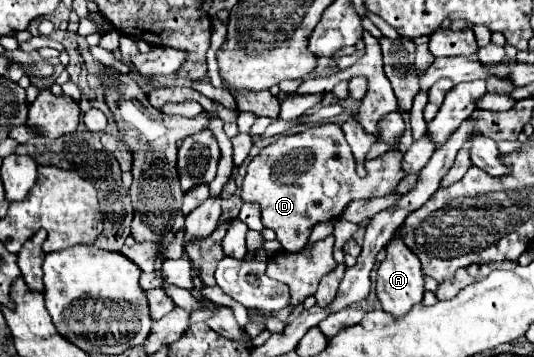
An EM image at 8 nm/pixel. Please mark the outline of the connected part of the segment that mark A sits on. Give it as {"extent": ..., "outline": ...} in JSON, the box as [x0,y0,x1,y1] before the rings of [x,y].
{"extent":[377,230,425,316],"outline":[[[401,230],[395,232],[395,236],[389,240],[389,244],[385,246],[387,256],[385,260],[379,264],[377,268],[377,298],[383,306],[385,312],[393,314],[393,316],[403,316],[405,312],[411,310],[413,304],[421,302],[423,292],[425,292],[425,278],[423,278],[423,270],[421,270],[421,262],[419,258],[405,246],[405,242],[401,242]]]}

